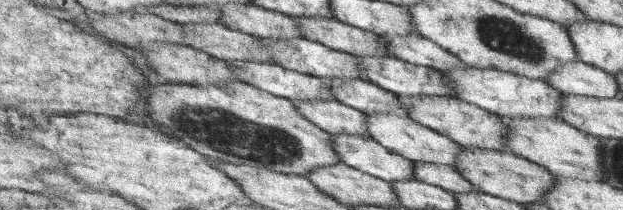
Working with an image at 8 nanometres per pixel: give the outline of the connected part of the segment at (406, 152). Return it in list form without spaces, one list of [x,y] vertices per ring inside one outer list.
[[[368,114],[368,122],[366,122],[366,127],[368,127],[368,137],[378,141],[380,145],[388,147],[394,153],[398,155],[403,155],[412,162],[427,162],[436,164],[447,164],[448,166],[454,166],[456,164],[456,159],[459,159],[459,153],[463,150],[463,145],[452,141],[450,137],[446,135],[440,135],[438,131],[430,129],[424,125],[420,125],[420,122],[410,119],[404,114]]]

